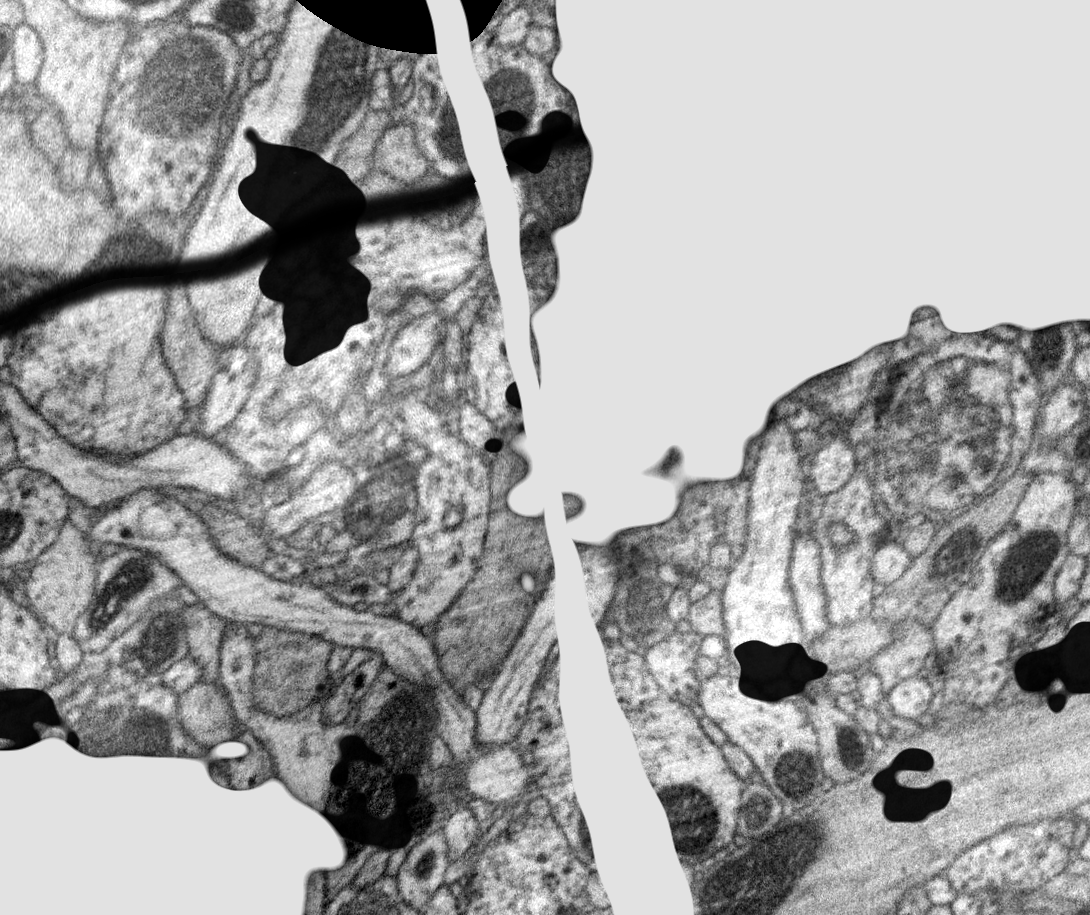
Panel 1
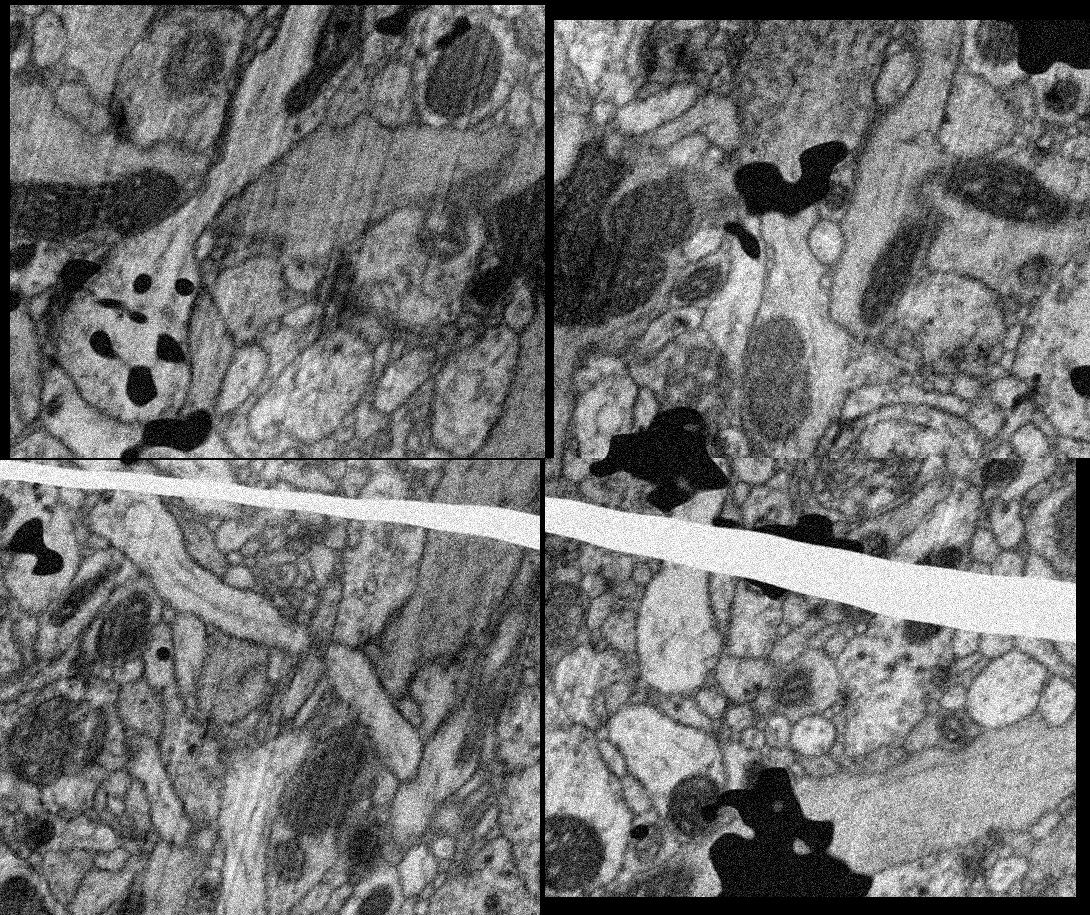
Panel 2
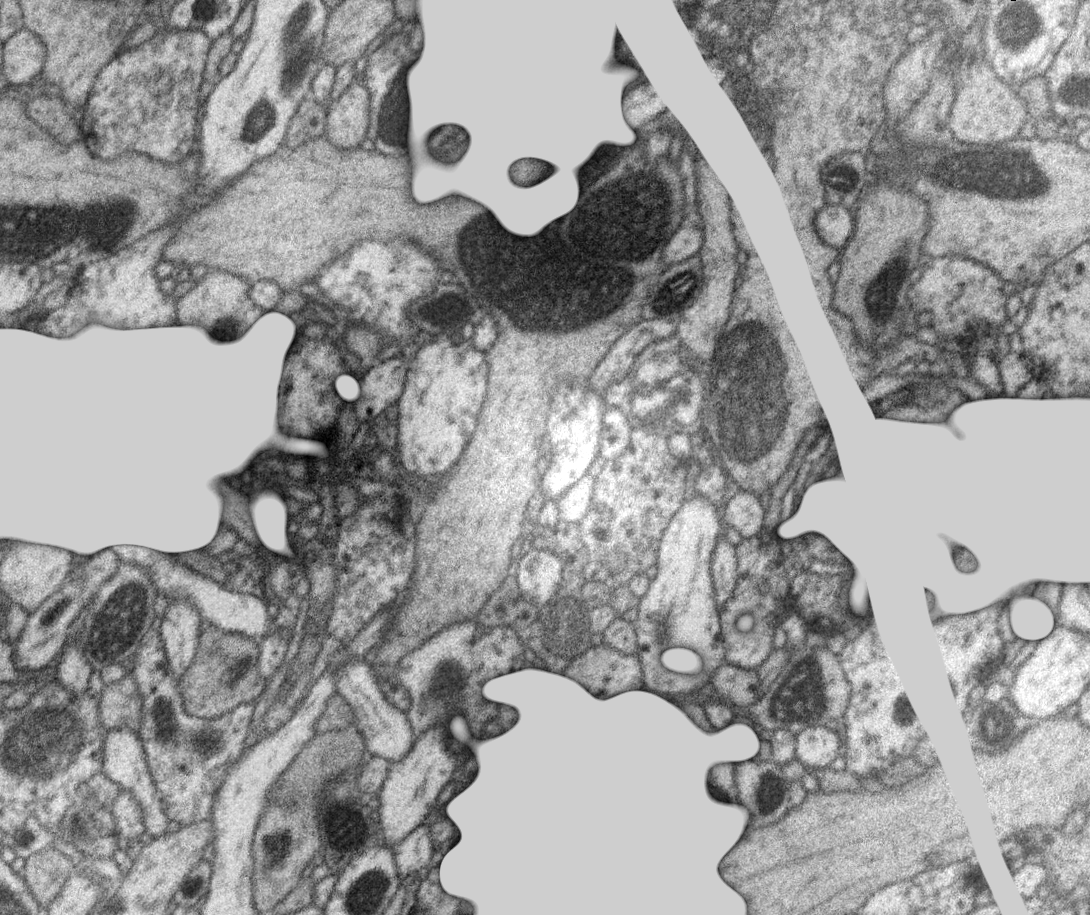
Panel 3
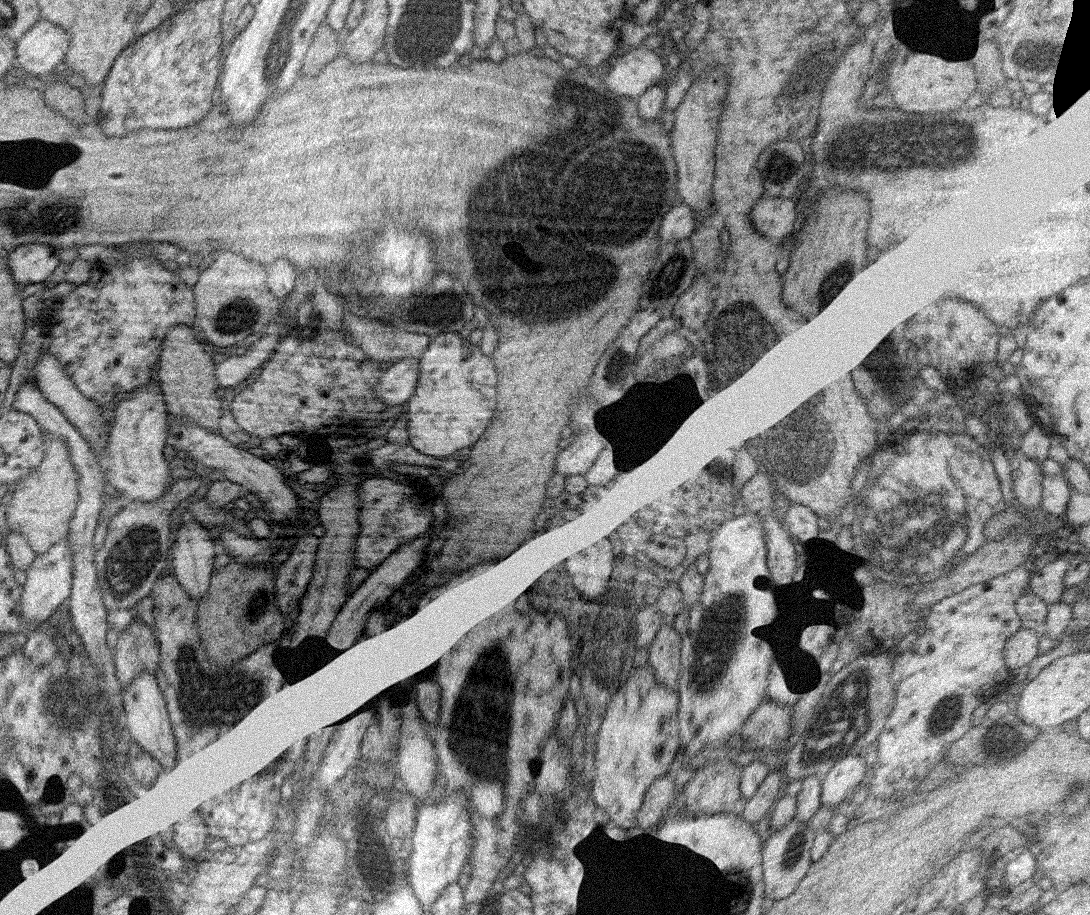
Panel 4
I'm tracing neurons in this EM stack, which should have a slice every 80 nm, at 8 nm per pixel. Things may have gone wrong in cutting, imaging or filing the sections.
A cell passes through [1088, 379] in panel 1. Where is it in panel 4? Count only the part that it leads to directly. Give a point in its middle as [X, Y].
[1057, 491]

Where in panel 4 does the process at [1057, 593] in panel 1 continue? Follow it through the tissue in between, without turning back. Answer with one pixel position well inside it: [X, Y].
[1021, 650]

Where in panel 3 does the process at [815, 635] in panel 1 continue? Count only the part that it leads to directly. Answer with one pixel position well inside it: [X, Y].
[724, 571]

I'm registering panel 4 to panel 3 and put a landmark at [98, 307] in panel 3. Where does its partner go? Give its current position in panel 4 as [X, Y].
[110, 286]

